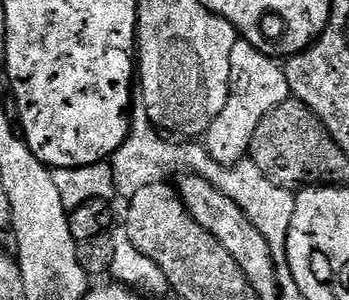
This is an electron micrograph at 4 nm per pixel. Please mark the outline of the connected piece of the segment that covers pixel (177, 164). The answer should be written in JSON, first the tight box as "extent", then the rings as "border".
{"extent":[110,106,296,257],"border":[[[136,106],[131,109],[130,123],[128,125],[128,137],[126,142],[118,148],[115,155],[110,158],[112,173],[114,174],[114,186],[116,196],[123,201],[132,200],[147,186],[163,184],[173,176],[193,175],[206,178],[226,198],[232,198],[254,222],[258,234],[266,238],[273,256],[283,257],[286,250],[286,238],[290,234],[290,222],[294,218],[294,206],[296,205],[296,192],[291,188],[274,186],[262,170],[251,162],[241,162],[239,164],[227,165],[214,162],[214,158],[208,155],[207,147],[200,142],[180,142],[180,145],[171,144],[148,119],[148,111],[143,106]]]}

